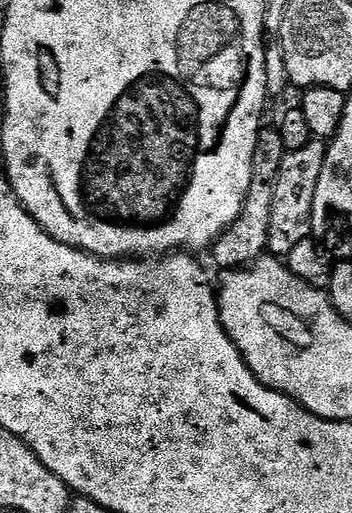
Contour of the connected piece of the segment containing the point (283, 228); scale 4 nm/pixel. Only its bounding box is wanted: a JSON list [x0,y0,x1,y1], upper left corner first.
[267,140,326,256]

